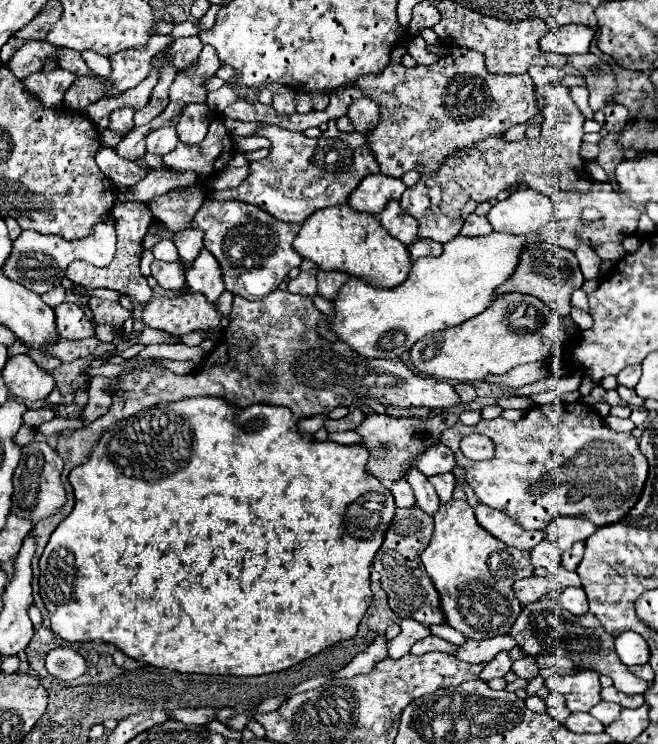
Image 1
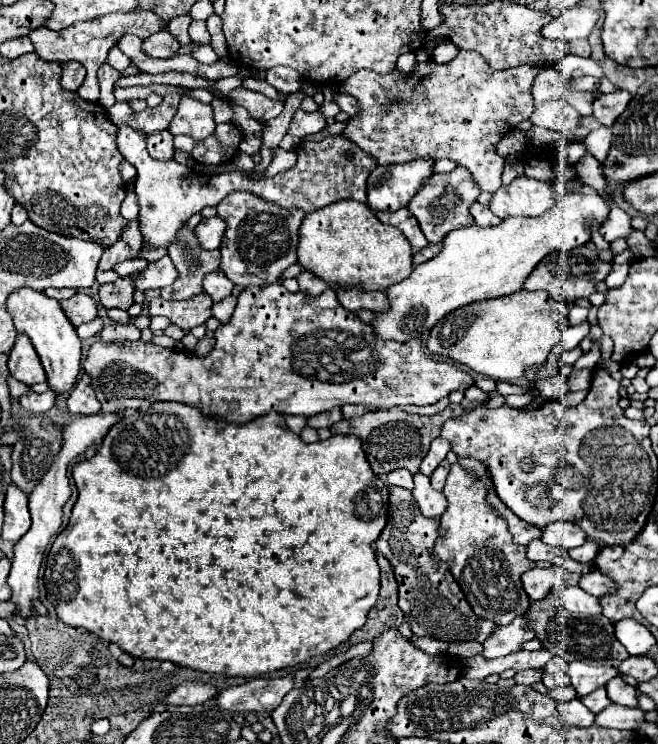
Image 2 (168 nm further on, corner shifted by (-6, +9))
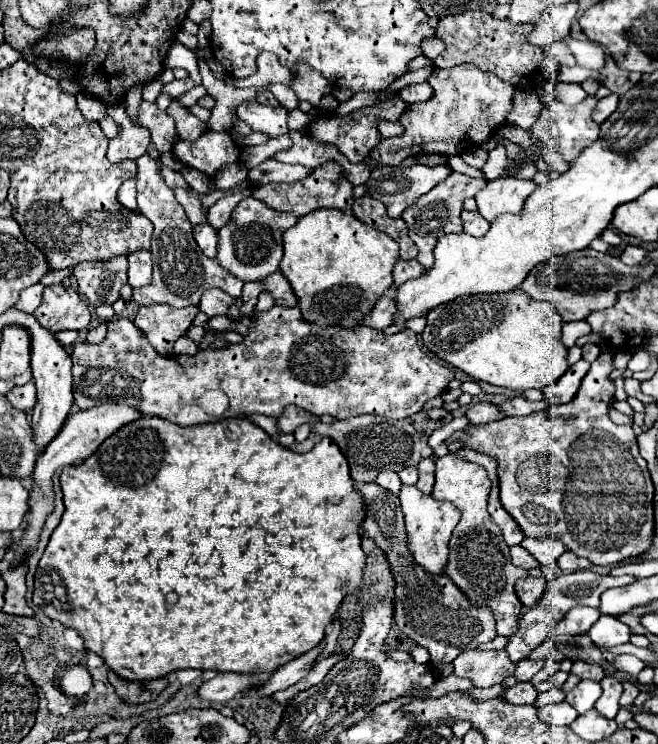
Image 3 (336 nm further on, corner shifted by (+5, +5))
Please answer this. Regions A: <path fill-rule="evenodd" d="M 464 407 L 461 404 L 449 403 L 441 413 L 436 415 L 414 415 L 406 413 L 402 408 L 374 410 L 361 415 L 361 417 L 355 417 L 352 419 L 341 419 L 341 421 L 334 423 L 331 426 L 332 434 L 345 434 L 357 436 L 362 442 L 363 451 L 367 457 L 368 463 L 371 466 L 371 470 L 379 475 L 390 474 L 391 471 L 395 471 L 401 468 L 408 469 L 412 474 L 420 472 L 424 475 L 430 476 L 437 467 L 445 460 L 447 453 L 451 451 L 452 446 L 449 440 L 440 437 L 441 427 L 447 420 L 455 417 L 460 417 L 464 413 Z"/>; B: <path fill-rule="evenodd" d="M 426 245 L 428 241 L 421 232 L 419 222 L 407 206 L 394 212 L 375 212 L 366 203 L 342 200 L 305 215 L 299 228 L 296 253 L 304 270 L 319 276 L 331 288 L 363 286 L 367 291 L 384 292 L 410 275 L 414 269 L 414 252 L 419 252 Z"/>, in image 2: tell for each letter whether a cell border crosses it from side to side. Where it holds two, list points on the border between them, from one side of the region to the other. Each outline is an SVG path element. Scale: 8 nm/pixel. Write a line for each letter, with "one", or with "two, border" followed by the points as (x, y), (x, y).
A: two, border (439, 437), (429, 445), (420, 462), (419, 471)
B: two, border (376, 212), (380, 220), (393, 224), (405, 235), (406, 240), (414, 251)

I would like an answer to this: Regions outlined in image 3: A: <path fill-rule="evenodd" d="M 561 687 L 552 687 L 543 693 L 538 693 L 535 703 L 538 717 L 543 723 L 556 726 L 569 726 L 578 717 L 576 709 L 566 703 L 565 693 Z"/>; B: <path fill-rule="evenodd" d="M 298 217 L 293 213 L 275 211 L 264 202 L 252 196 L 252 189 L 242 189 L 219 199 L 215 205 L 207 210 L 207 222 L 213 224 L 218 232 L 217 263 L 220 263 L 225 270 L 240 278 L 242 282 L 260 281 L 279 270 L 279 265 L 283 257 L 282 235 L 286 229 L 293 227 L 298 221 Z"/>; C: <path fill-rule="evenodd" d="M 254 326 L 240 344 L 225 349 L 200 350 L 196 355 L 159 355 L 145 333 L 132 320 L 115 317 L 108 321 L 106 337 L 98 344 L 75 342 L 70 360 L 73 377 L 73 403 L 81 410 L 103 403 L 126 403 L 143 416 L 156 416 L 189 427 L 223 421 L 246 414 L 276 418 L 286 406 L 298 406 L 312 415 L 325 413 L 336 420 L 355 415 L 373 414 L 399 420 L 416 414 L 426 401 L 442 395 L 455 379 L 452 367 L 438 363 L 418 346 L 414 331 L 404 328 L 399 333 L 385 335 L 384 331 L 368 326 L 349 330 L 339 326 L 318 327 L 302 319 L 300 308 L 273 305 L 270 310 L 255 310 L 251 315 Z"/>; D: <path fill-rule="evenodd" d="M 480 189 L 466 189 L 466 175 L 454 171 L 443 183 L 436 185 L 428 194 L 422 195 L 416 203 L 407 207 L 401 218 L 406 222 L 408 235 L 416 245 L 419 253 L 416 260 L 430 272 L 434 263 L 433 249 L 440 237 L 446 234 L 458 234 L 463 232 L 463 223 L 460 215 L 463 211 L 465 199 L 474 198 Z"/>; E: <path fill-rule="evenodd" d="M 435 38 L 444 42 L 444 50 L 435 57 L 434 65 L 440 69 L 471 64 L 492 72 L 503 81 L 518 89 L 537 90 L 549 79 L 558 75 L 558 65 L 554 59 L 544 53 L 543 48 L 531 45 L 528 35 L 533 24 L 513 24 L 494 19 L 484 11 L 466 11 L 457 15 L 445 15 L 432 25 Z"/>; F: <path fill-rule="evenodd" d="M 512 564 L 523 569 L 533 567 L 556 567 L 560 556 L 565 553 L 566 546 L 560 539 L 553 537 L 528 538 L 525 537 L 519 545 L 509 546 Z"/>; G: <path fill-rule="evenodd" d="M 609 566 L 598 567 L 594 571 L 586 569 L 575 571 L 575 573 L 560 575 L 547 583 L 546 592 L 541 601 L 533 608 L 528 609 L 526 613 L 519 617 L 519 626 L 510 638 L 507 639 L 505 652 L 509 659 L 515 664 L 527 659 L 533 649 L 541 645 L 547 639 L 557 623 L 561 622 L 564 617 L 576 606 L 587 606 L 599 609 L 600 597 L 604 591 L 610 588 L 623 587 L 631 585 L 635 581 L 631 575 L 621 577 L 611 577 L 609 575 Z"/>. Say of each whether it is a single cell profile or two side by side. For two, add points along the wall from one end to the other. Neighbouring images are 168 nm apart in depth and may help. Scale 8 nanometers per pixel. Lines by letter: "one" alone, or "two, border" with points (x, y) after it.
A: two, border (564, 700), (550, 702), (537, 708)
B: two, border (251, 196), (244, 198), (233, 209), (229, 220), (217, 230)
C: one
D: one
E: one
F: two, border (519, 545), (530, 554), (540, 564)
G: one

